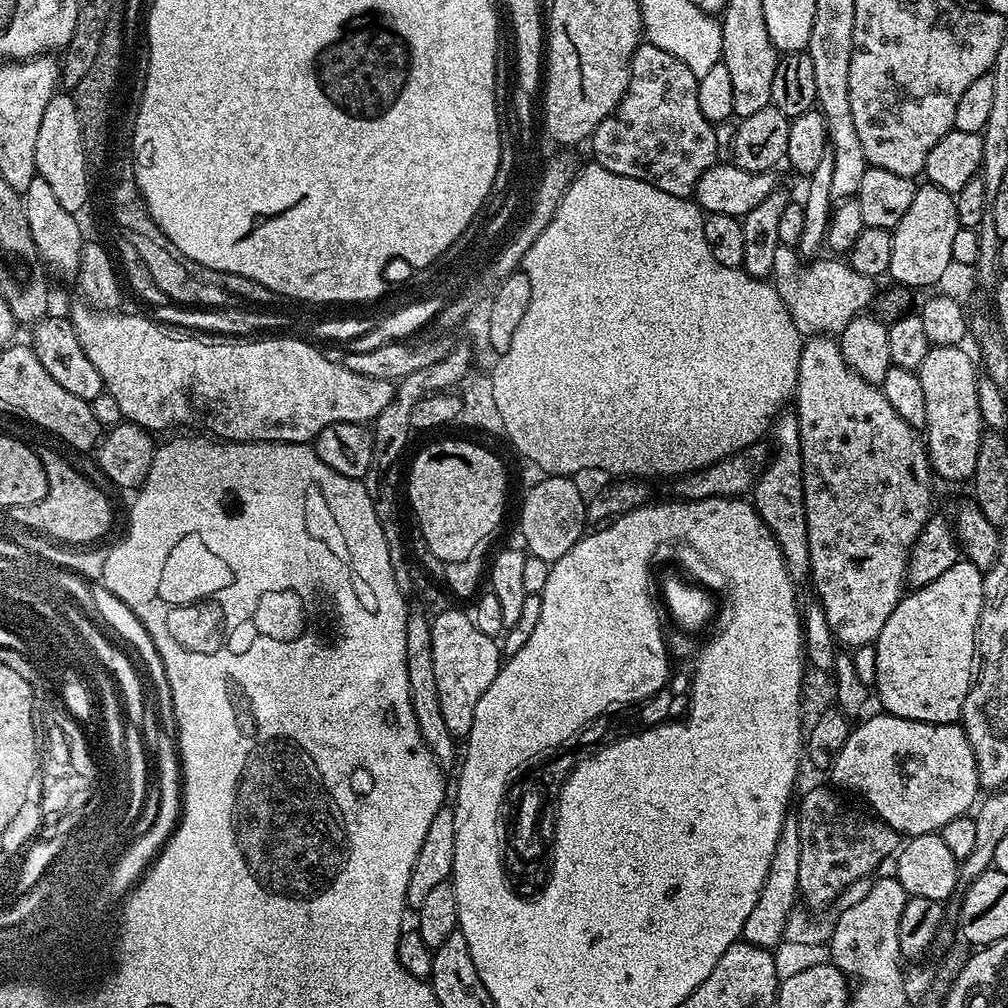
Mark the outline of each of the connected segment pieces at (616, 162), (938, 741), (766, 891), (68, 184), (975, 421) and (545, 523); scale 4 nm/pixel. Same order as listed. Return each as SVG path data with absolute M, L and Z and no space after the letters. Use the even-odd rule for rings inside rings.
M647 42L639 44L632 55L632 76L626 94L615 112L592 131L591 144L595 163L610 170L610 174L638 178L658 186L658 190L666 190L666 194L685 198L693 195L698 178L718 160L714 125L698 107L698 78L674 54L666 54L666 50L658 50L658 46Z
M887 714L861 720L853 727L846 738L846 746L842 746L832 760L830 775L831 783L837 789L853 788L873 808L869 809L879 819L885 820L895 832L908 838L939 833L946 822L971 813L982 792L974 750L959 723L927 724Z
M790 814L782 822L782 834L778 834L778 846L774 848L774 859L770 862L770 874L766 874L766 882L762 882L762 894L758 894L758 903L754 910L750 910L750 918L746 918L743 943L753 944L759 948L775 949L776 943L784 940L787 919L790 918L792 909L797 907L800 887L798 886L798 866L802 862L802 834L798 834L800 825L799 815Z
M57 94L46 102L46 110L42 114L42 126L38 126L38 146L34 146L34 162L36 174L46 178L50 191L58 197L61 206L80 213L84 203L90 200L86 180L86 157L83 154L83 130L76 118L75 102L71 95Z
M932 346L926 358L922 358L922 366L918 369L922 390L926 394L926 422L922 429L922 439L928 449L928 464L933 473L952 484L971 481L974 470L978 466L978 446L986 435L982 422L982 410L978 406L978 364L973 353L967 352L964 346Z
M551 474L540 479L544 480L538 481L520 504L520 536L524 539L523 547L531 555L542 558L551 566L586 535L586 496L580 493L575 479Z

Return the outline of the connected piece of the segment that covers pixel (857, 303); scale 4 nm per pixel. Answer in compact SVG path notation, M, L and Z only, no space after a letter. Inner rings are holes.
M780 245L774 253L771 283L787 306L795 328L804 338L823 334L839 335L856 315L867 309L865 307L876 294L875 277L859 274L850 264L838 258L820 259L802 266L797 249L791 245Z

